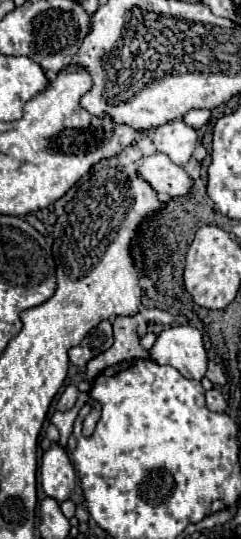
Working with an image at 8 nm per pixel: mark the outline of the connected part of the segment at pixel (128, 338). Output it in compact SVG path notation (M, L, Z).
M142 309L132 317L116 317L112 323L114 325L114 345L108 351L104 351L102 355L90 359L90 363L86 363L84 379L90 381L90 379L98 377L98 373L104 367L116 365L120 361L130 361L130 359L140 359L140 357L146 359L148 351L144 351L140 347L140 337L146 333L148 321L172 325L180 319L166 311L160 311L160 309Z

